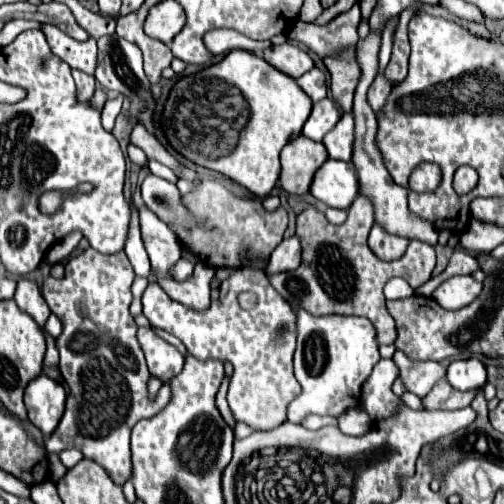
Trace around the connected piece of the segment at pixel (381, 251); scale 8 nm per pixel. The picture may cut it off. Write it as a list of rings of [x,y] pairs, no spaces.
[[[374,226],[368,238],[368,246],[370,250],[382,258],[382,260],[398,260],[404,252],[406,252],[406,240],[392,236],[388,232],[384,232],[380,226]]]

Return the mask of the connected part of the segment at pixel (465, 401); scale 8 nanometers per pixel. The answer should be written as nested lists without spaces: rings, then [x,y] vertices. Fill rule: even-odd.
[[[440,380],[424,398],[424,406],[428,410],[458,410],[464,406],[470,406],[474,394],[478,394],[482,388],[478,390],[468,390],[468,392],[460,392],[456,388],[452,388],[446,380]]]

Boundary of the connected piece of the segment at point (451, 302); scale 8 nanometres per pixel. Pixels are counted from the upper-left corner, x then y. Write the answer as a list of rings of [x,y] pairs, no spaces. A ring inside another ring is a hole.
[[[456,275],[444,280],[432,294],[432,298],[446,310],[458,310],[470,304],[480,292],[483,284],[471,275]]]

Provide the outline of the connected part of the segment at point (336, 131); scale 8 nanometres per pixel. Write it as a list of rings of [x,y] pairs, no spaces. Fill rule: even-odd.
[[[344,114],[342,120],[332,128],[330,134],[324,136],[322,144],[328,150],[330,158],[350,160],[352,158],[352,142],[354,142],[354,118],[352,114]]]

